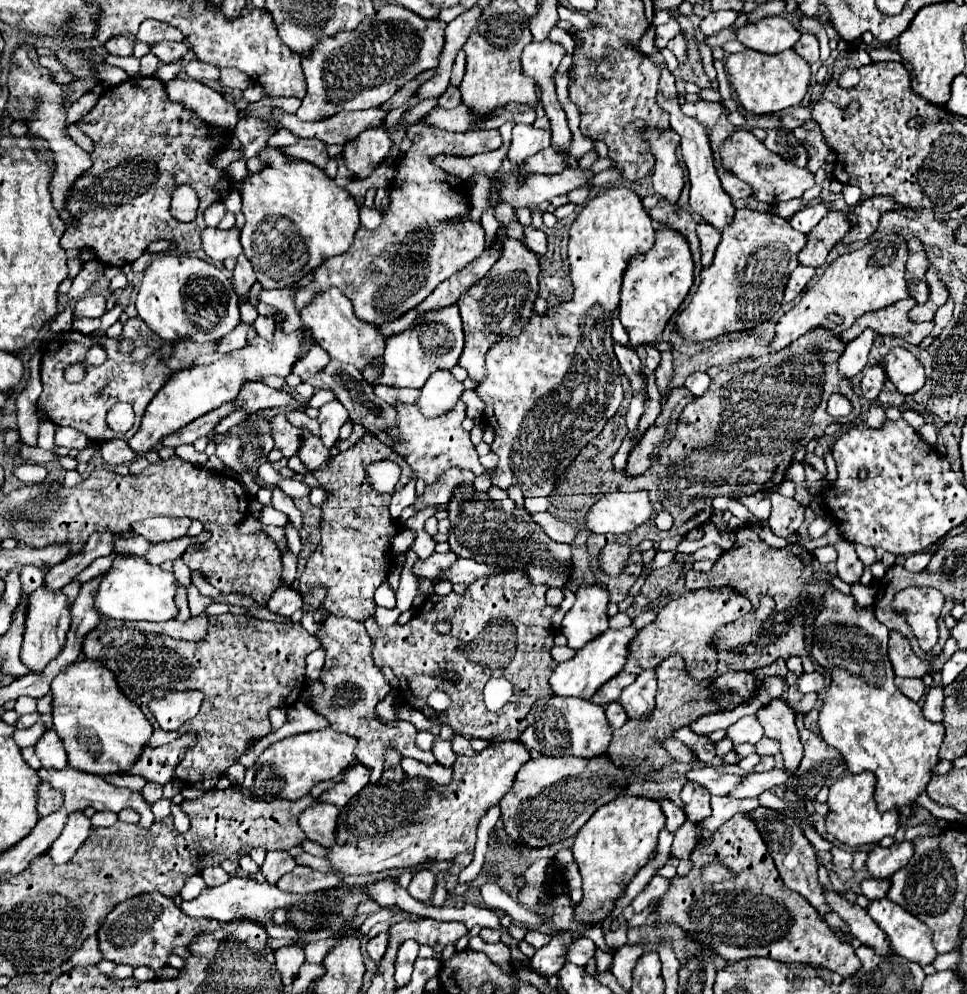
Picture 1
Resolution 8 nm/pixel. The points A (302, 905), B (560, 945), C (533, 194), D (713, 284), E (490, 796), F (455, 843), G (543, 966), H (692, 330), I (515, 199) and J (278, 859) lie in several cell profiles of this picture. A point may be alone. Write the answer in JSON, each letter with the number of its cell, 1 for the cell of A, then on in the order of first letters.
{"A":1,"B":2,"C":3,"D":4,"E":5,"F":5,"G":2,"H":4,"I":3,"J":6}

